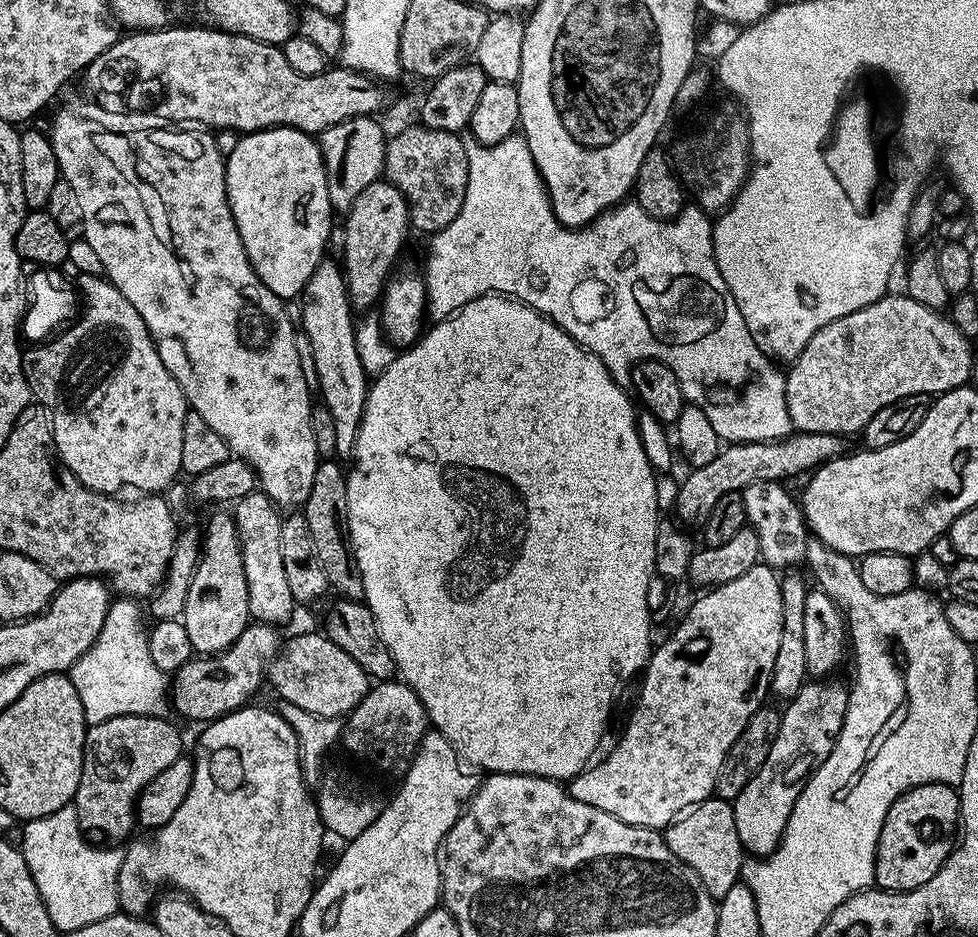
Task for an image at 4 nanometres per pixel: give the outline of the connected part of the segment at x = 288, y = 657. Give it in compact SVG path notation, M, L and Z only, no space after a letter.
M304 632L285 643L272 657L266 673L267 683L281 696L285 704L293 704L310 714L318 716L347 717L358 706L358 702L368 692L370 678L327 635Z

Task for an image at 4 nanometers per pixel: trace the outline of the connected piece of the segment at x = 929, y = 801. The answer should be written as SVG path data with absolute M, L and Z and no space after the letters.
M919 784L917 788L901 794L890 806L886 814L886 822L882 826L882 834L878 838L875 887L885 892L899 894L930 882L930 878L934 878L934 874L938 874L944 867L944 861L947 860L949 852L954 847L959 819L960 798L953 785Z

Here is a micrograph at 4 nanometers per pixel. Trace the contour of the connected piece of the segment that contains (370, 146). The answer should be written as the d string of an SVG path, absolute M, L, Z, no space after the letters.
M355 116L319 133L318 143L328 175L330 202L337 213L347 214L354 198L358 198L370 182L384 176L387 143L384 128L378 121L371 116Z

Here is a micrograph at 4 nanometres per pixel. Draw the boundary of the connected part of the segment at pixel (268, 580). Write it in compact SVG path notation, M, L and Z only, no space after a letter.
M262 491L246 494L246 498L235 501L234 519L236 533L240 539L242 570L246 574L248 591L248 615L261 624L281 626L298 608L295 598L290 594L290 585L286 582L286 569L282 563L282 519L277 505Z

